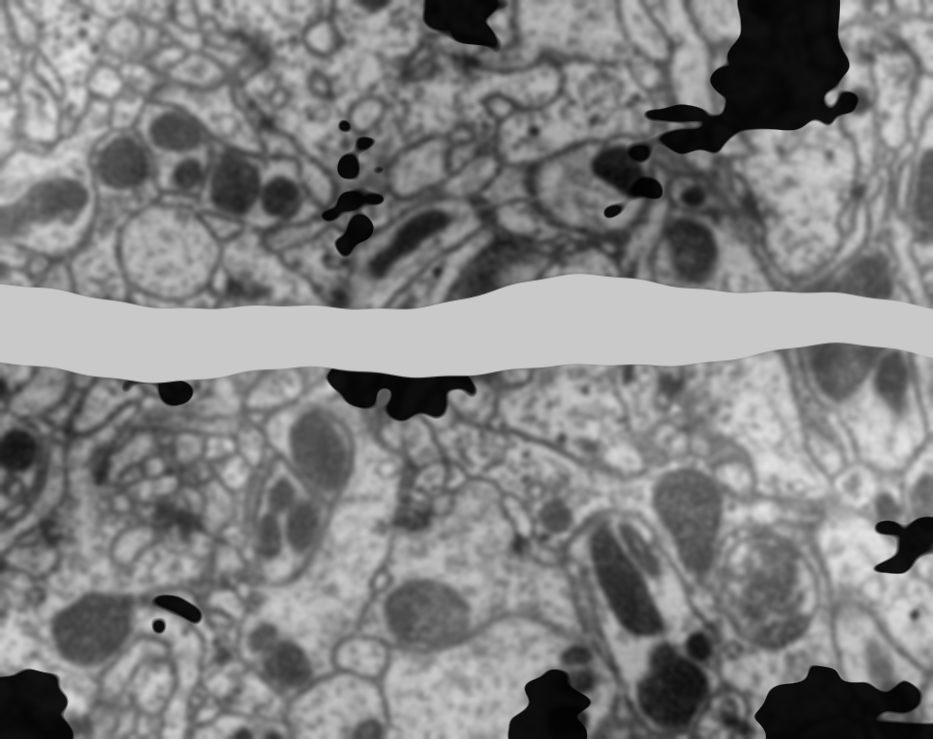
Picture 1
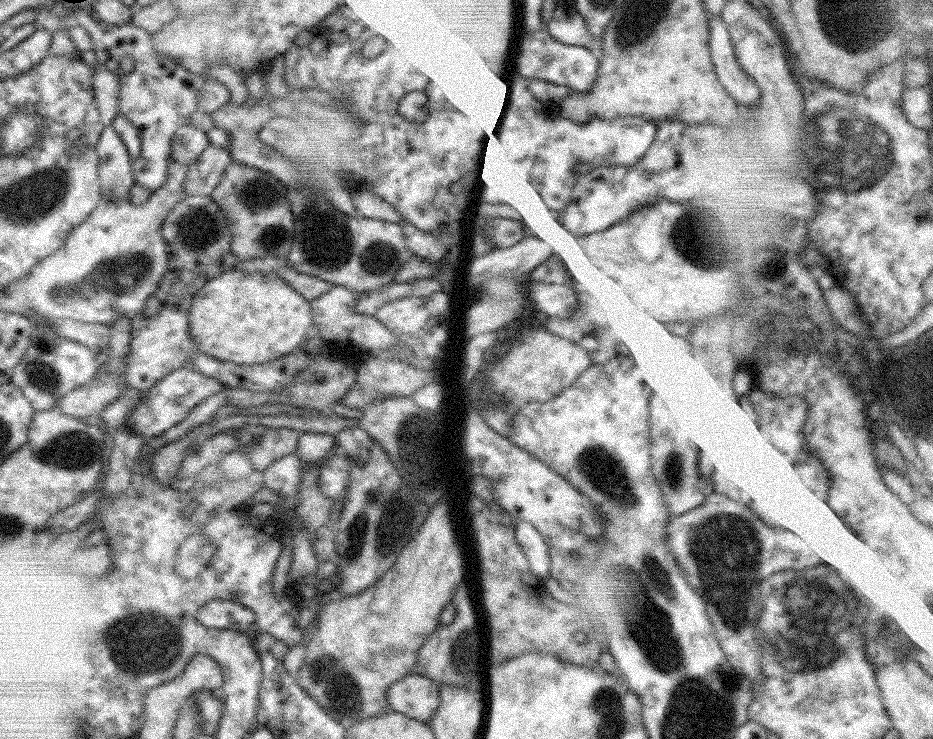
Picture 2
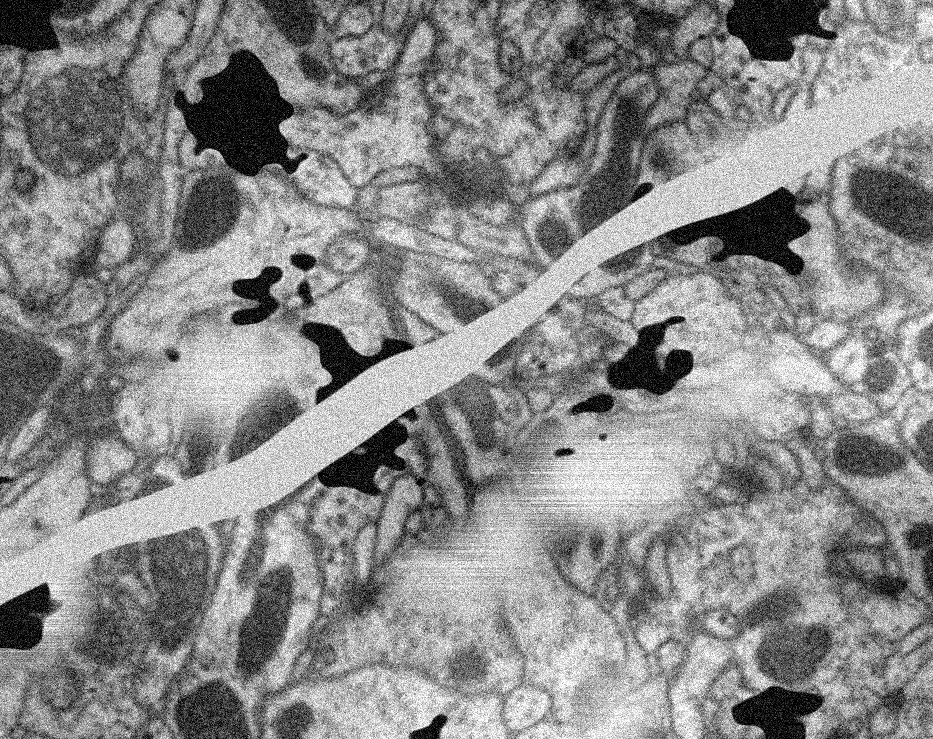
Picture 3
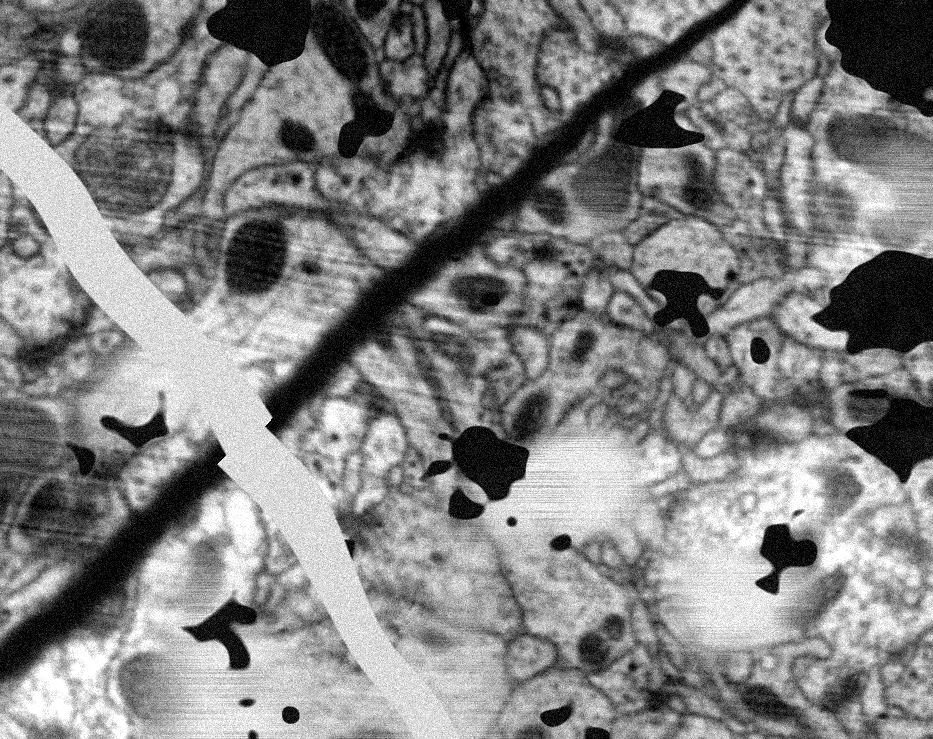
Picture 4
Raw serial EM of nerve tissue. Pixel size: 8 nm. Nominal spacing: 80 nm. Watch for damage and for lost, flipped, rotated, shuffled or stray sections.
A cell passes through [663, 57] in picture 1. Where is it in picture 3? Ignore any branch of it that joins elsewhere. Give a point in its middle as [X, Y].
[214, 0]

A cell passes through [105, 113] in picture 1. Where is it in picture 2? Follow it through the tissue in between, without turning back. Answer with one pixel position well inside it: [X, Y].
[108, 266]

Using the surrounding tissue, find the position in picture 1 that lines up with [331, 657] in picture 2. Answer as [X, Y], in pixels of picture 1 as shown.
[273, 627]

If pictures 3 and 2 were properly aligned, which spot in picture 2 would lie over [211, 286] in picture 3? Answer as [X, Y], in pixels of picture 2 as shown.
[704, 305]

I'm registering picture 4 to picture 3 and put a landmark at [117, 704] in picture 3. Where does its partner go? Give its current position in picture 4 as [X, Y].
[55, 679]

